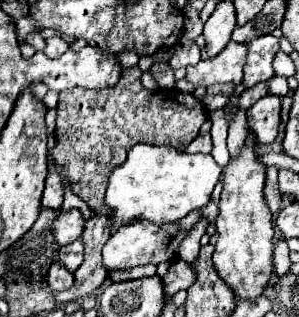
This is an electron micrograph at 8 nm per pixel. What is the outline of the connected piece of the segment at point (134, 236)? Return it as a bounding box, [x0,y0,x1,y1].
[103,211,201,271]

